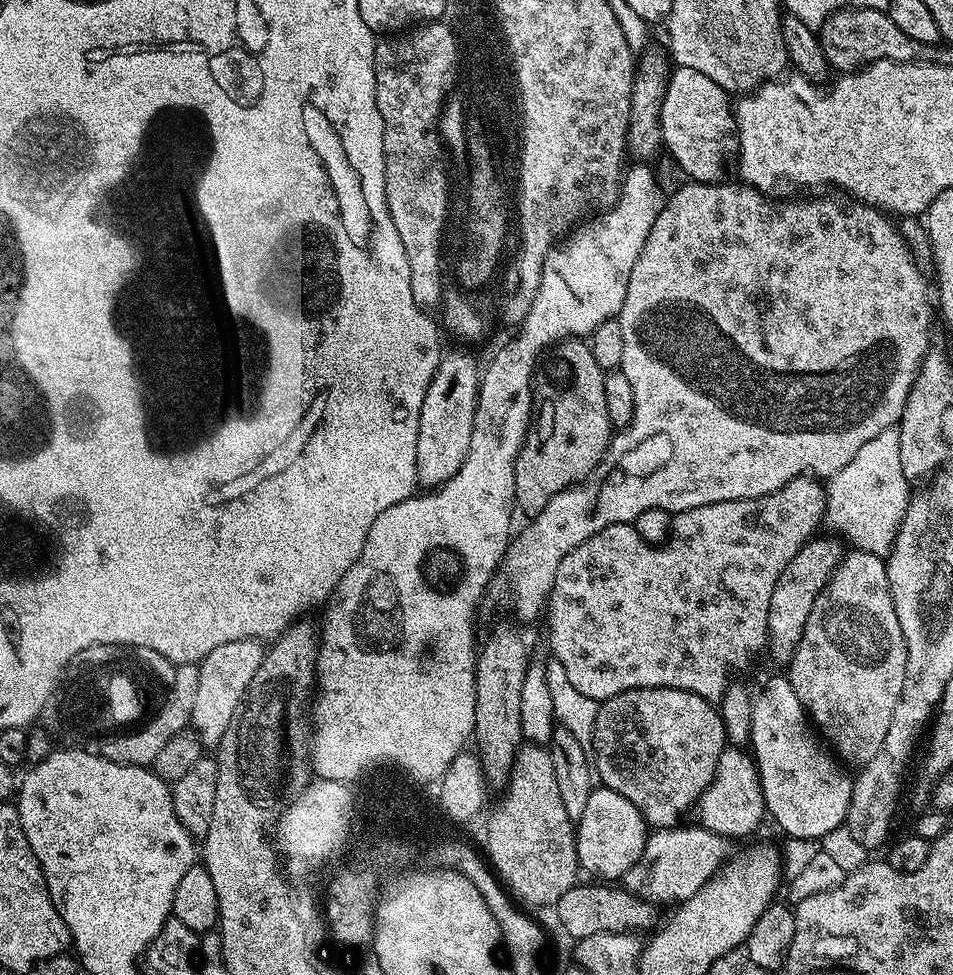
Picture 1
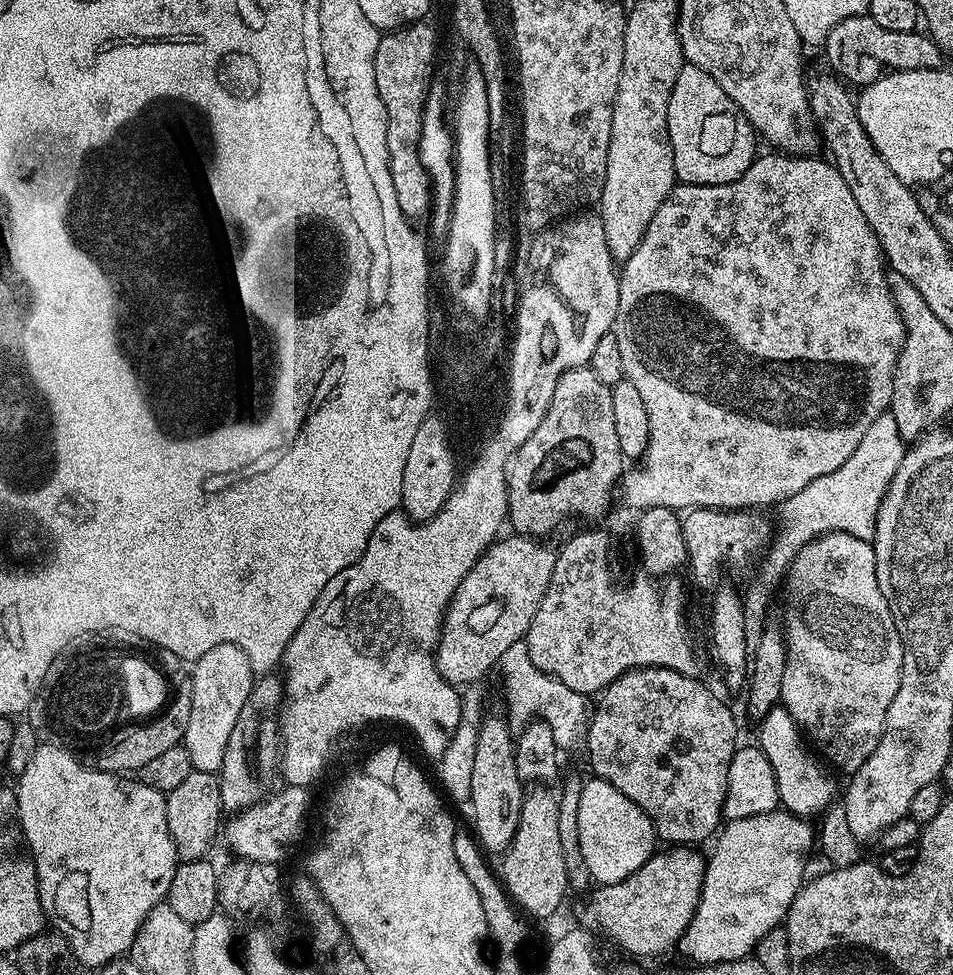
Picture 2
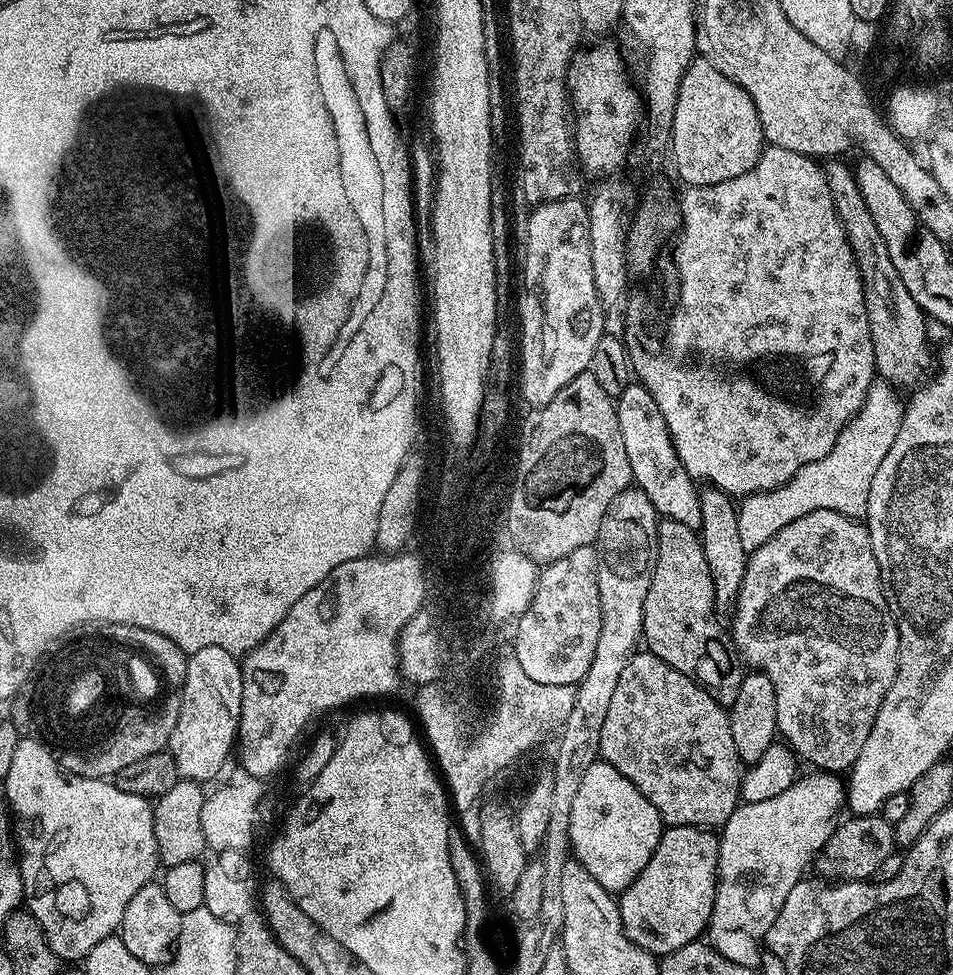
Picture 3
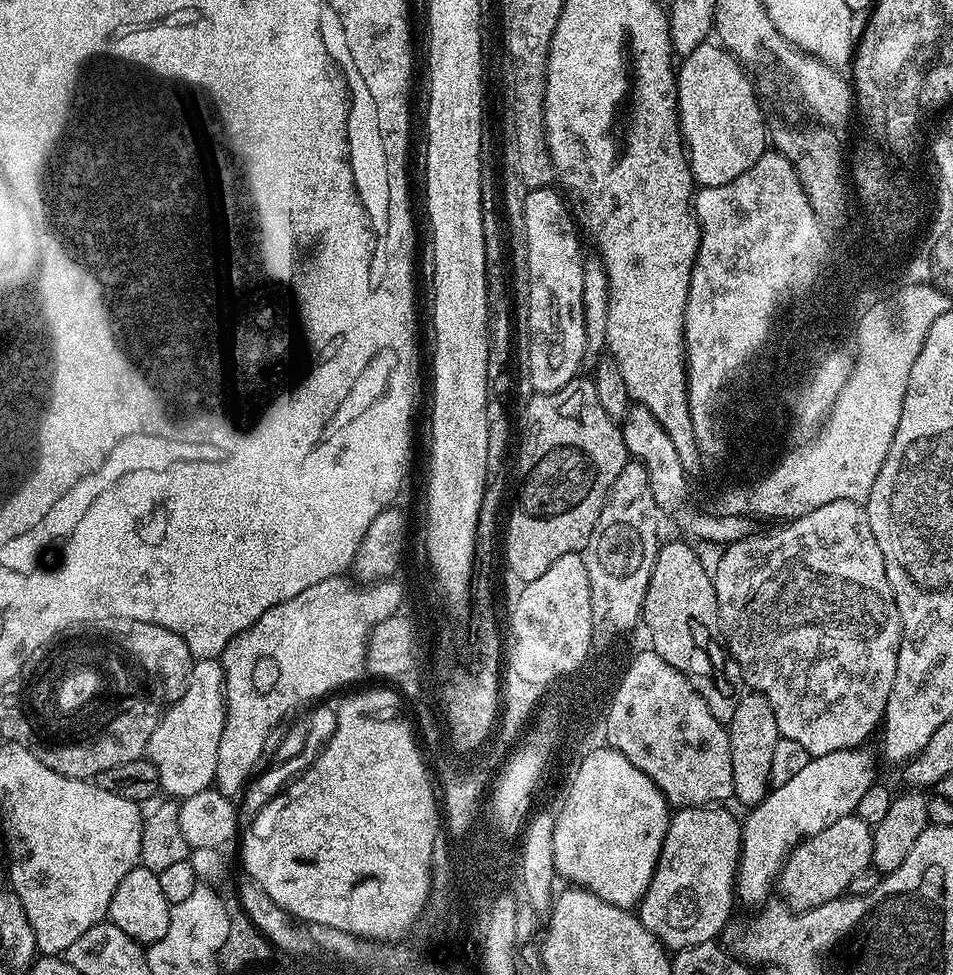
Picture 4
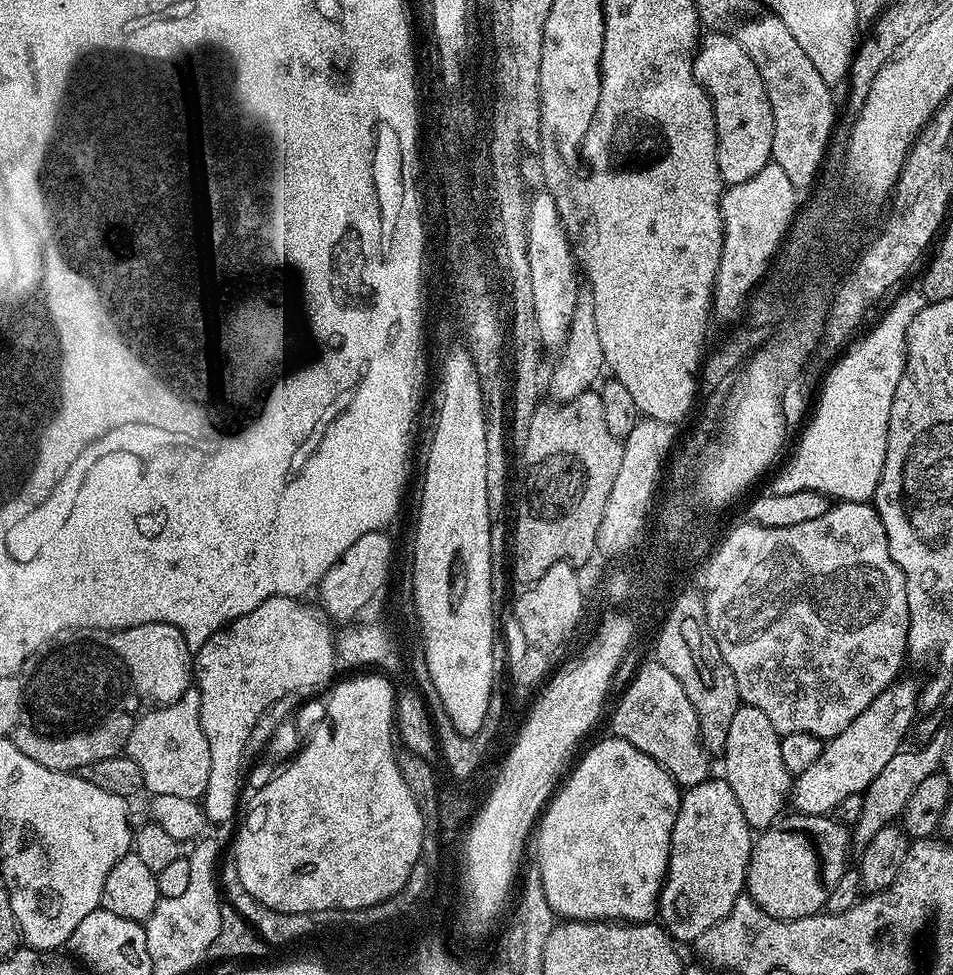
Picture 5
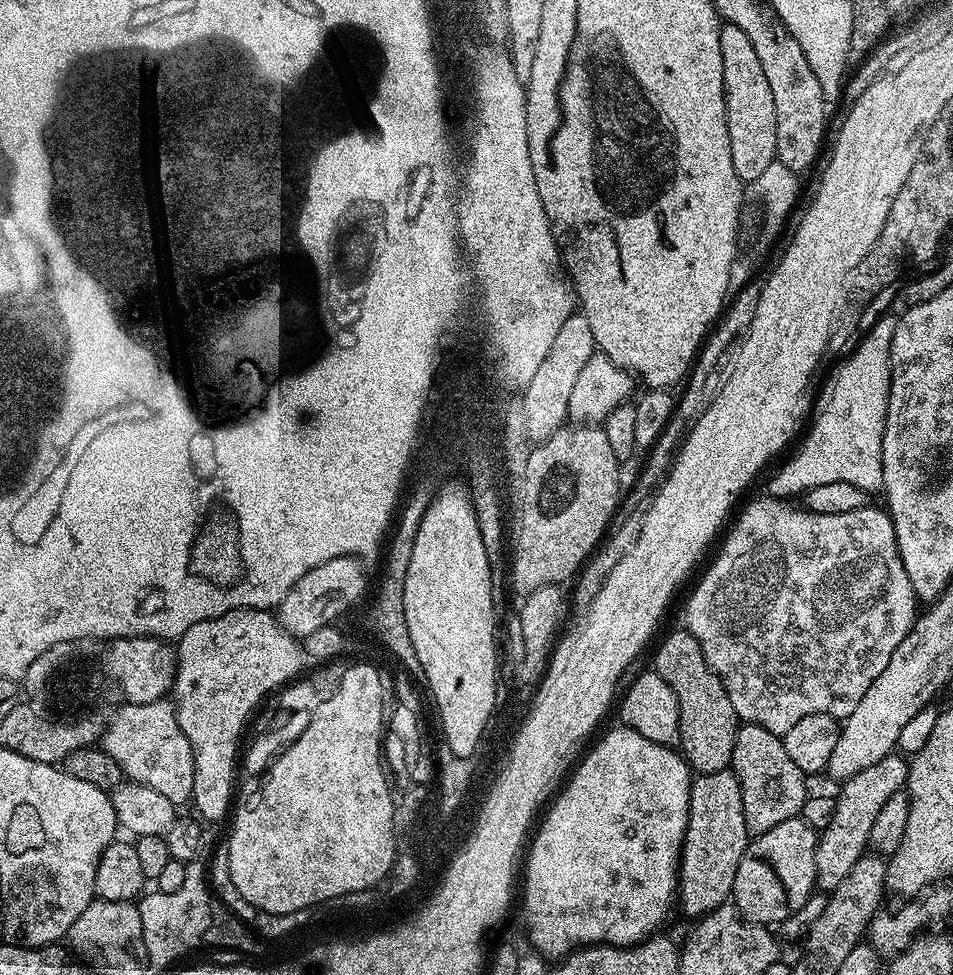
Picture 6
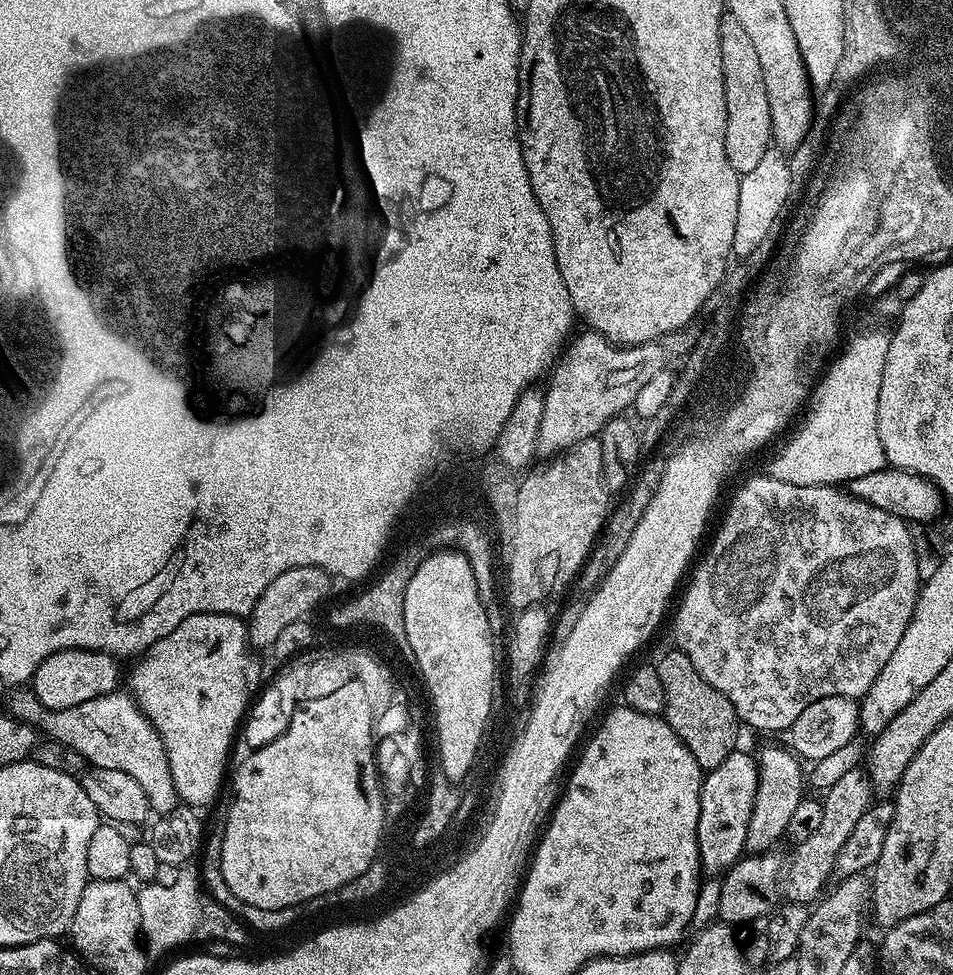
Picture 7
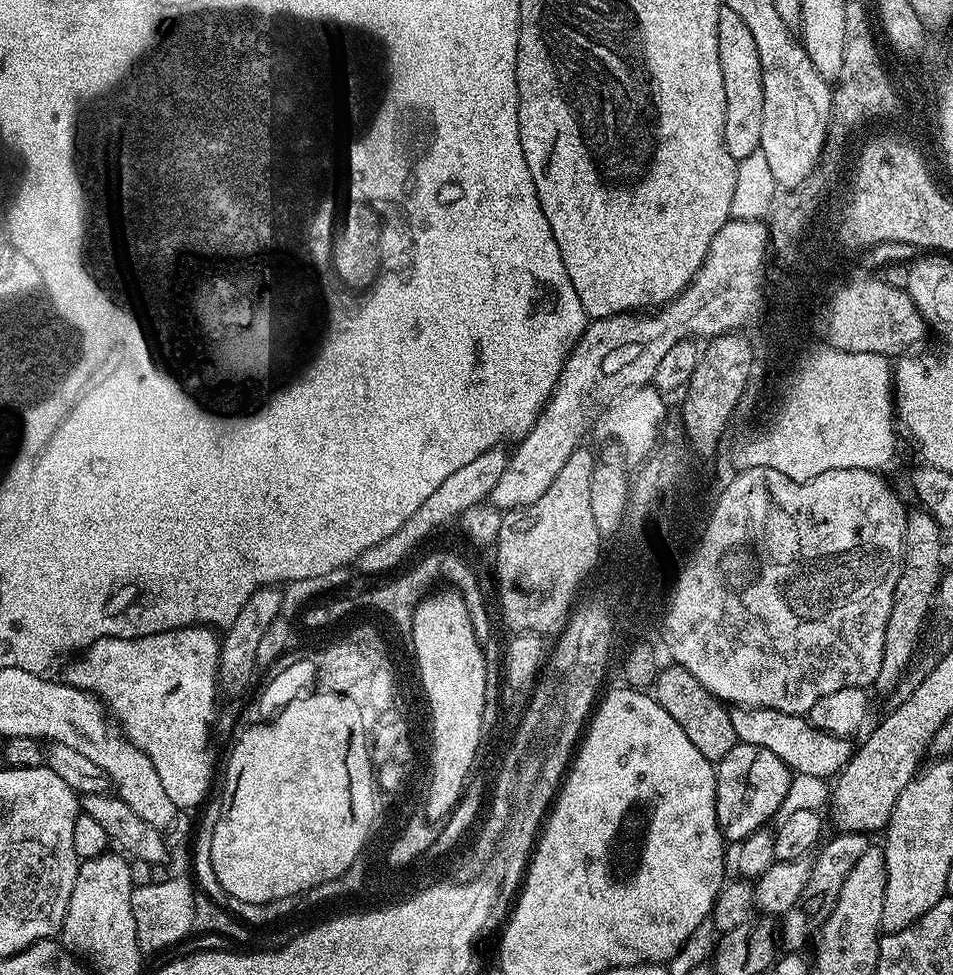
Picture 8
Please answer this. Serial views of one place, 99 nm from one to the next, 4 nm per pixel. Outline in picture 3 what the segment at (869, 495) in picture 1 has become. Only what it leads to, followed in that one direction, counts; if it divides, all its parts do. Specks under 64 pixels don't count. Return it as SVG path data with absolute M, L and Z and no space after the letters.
M873 382L858 414L838 434L830 454L810 462L787 480L781 488L769 492L755 492L739 501L736 517L738 535L749 554L758 546L770 542L778 530L790 522L810 514L814 510L834 510L843 516L860 518L867 513L870 482L882 466L882 458L890 454L894 438L898 438L898 426L904 417L904 404L899 400L897 389L887 382Z

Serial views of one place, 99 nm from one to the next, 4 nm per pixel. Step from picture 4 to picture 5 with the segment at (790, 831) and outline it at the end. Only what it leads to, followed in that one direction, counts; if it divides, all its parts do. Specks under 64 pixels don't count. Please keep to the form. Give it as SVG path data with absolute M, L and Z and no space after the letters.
M897 679L885 692L878 694L878 698L842 730L842 734L833 736L821 747L810 770L802 770L802 774L795 777L790 800L793 805L796 803L797 813L806 816L835 813L843 800L867 792L870 782L886 770L886 762L901 751L903 744L900 743L907 738L912 719L918 713L918 684L904 679Z

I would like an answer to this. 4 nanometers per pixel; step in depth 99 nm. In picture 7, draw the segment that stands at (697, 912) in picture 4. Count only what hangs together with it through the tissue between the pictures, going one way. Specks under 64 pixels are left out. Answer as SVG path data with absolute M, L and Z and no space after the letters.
M737 750L722 762L722 766L711 769L703 777L700 785L700 813L698 814L698 846L700 847L700 867L708 874L723 874L740 859L746 842L746 826L754 810L754 798L758 794L757 757L743 750Z

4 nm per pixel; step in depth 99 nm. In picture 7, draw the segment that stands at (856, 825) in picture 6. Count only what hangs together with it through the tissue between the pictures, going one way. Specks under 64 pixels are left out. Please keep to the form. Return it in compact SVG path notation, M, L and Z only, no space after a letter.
M863 767L842 773L829 786L828 793L822 796L821 824L811 838L806 838L806 842L791 849L792 857L786 860L786 867L782 872L782 892L791 903L808 906L821 899L822 893L829 887L828 879L833 879L836 859L842 846L846 846L846 838L850 838L858 818L862 818L862 814L866 814L866 810L874 803L872 795L872 781L868 779L867 771Z

